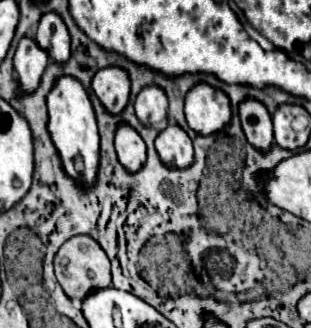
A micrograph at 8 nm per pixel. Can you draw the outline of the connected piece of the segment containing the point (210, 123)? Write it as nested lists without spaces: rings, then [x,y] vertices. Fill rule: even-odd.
[[[198,84],[186,94],[186,122],[200,136],[222,132],[232,120],[230,100],[208,84]]]

